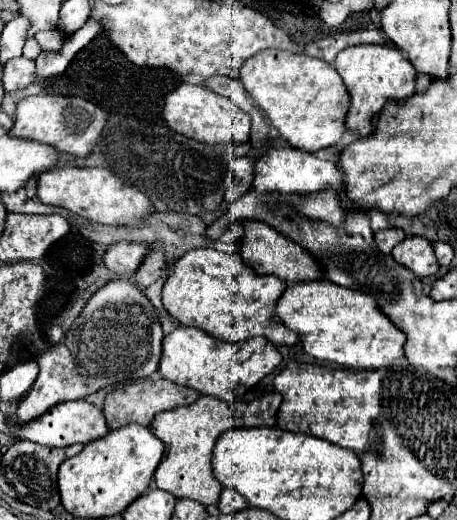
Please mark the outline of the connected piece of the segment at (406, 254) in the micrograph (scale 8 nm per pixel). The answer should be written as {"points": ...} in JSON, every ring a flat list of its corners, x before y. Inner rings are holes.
{"points":[[420,236,404,238,404,242,400,242,392,250,392,256,398,264,406,266,416,276,432,276,440,270,440,264,432,250,432,242]]}

